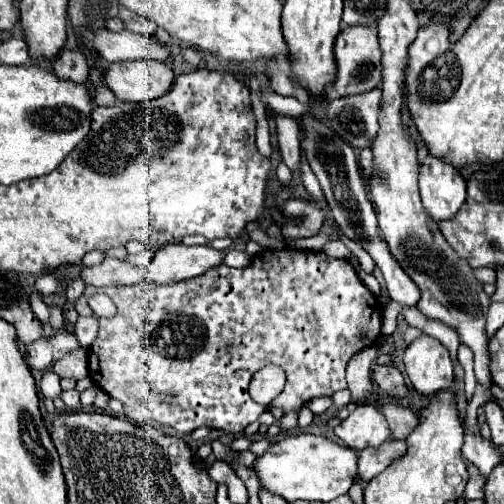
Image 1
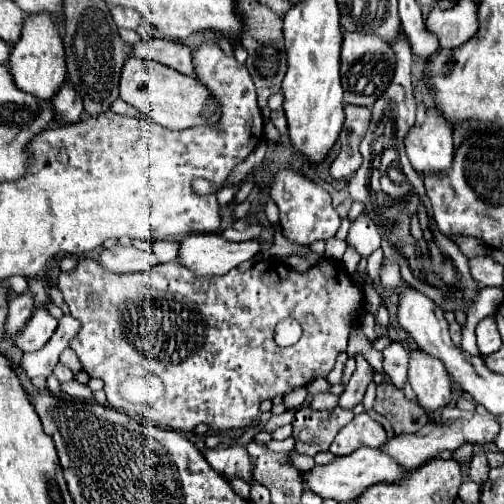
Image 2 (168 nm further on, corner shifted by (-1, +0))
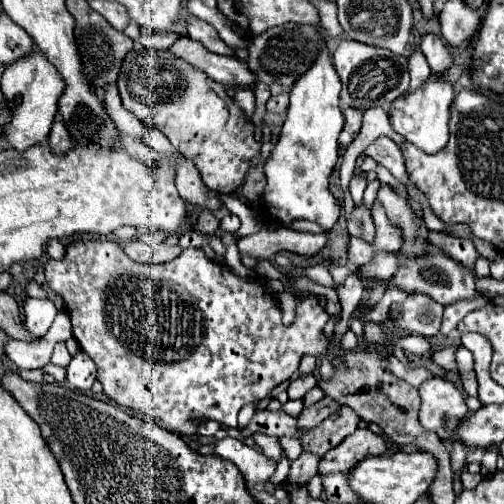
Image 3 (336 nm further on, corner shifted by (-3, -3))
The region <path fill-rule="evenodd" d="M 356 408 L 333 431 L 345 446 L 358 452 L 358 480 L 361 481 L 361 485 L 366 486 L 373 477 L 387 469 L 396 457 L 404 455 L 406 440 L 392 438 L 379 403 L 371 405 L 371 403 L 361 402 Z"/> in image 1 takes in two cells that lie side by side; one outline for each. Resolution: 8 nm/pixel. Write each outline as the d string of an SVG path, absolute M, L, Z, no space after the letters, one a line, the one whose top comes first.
M360 403L333 431L345 446L357 452L377 447L392 438L380 404Z
M390 438L383 445L366 447L358 452L358 480L366 486L373 477L387 469L406 451L406 440Z

